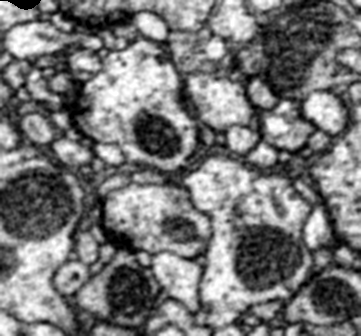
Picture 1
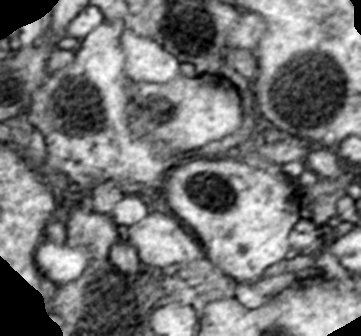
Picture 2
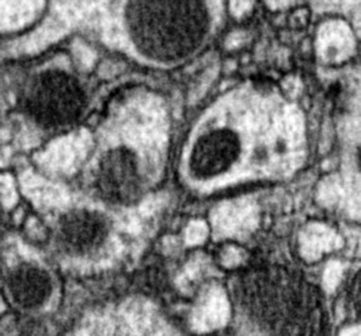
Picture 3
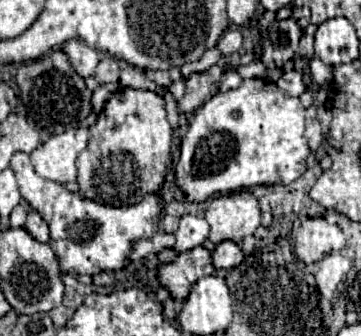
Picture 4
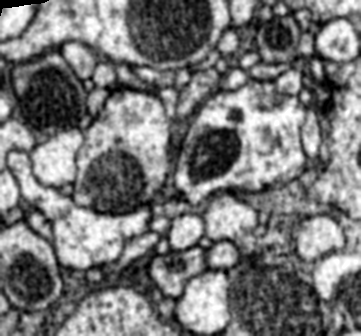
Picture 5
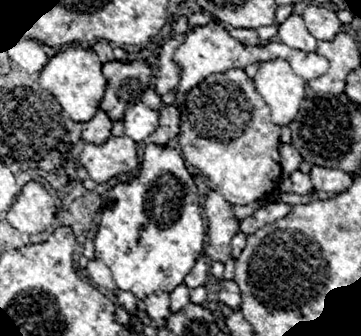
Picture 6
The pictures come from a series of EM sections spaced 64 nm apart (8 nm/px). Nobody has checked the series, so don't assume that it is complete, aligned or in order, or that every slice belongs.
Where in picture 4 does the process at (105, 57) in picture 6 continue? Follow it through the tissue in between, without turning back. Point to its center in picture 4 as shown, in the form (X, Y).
(172, 308)

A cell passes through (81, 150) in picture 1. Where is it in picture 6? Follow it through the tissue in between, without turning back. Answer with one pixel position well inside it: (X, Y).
(222, 226)

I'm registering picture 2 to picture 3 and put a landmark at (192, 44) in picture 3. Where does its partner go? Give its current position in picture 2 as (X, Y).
(297, 124)

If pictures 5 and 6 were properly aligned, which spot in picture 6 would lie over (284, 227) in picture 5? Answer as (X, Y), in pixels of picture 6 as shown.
(64, 192)

